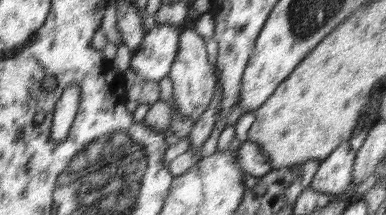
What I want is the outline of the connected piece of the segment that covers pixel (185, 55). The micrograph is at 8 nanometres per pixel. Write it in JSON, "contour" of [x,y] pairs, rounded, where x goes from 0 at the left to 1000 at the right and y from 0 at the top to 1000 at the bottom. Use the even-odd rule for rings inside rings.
{"contour":[[[484,135],[466,153],[464,219],[456,270],[446,293],[438,367],[448,386],[448,498],[474,540],[508,567],[539,502],[565,395],[557,358],[560,316],[541,293],[531,191],[505,140]]]}

